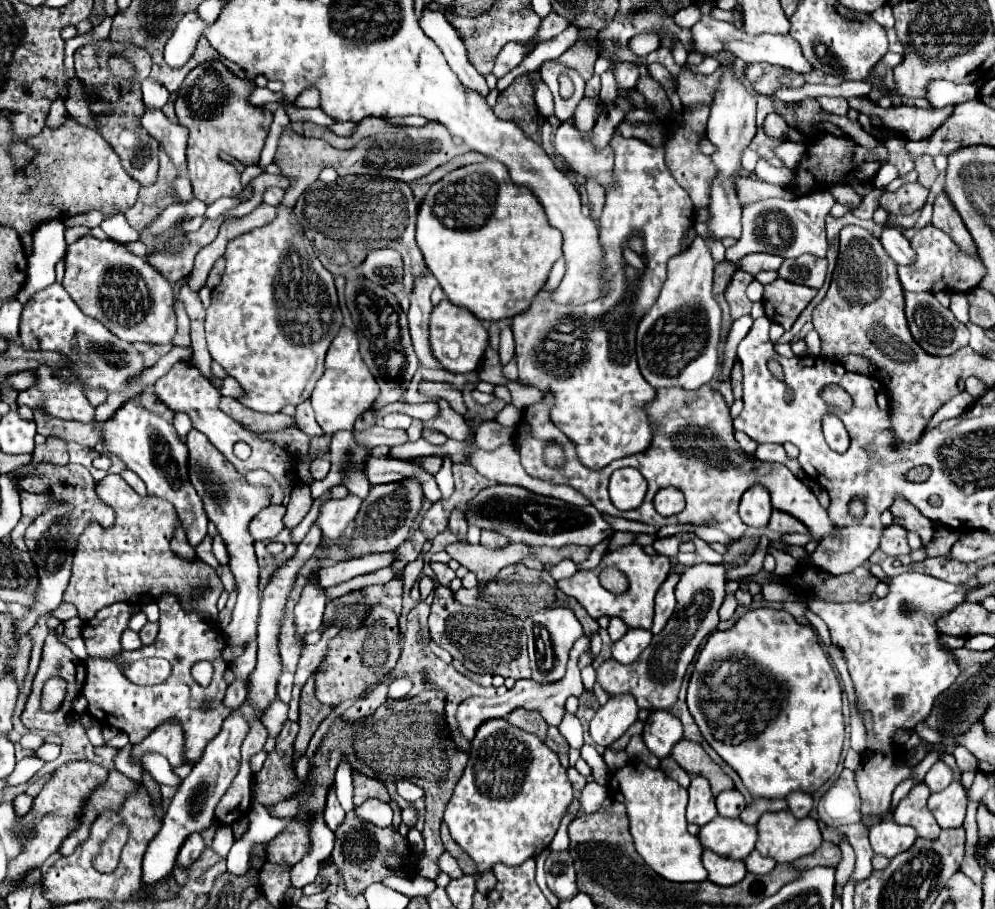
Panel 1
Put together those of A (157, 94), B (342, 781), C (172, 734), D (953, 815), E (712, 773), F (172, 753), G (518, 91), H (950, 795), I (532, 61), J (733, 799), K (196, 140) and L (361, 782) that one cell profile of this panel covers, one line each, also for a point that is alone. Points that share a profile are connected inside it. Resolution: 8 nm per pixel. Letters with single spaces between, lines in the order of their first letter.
A
B
C F
D H
E
G
I
J
K
L

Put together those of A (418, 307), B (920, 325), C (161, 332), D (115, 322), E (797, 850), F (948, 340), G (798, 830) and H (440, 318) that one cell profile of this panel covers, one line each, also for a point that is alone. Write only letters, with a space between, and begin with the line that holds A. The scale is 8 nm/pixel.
A
B F
C D
E G
H

